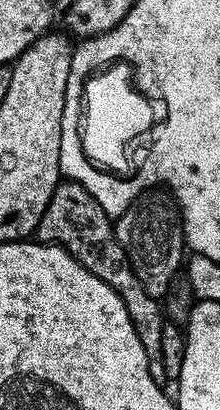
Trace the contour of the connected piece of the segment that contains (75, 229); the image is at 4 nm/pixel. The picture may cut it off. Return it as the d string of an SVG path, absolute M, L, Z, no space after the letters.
M71 180L61 181L57 186L54 196L50 196L50 204L46 204L46 212L42 212L42 220L38 224L35 237L39 241L60 246L70 256L74 256L94 276L98 276L126 304L126 312L130 312L130 320L134 324L134 332L138 332L138 340L142 340L142 348L146 352L146 360L150 372L157 380L165 377L164 365L162 364L162 332L166 325L164 314L160 311L161 303L146 288L142 288L142 280L134 272L122 244L116 238L116 228L113 219L82 188L78 183Z

